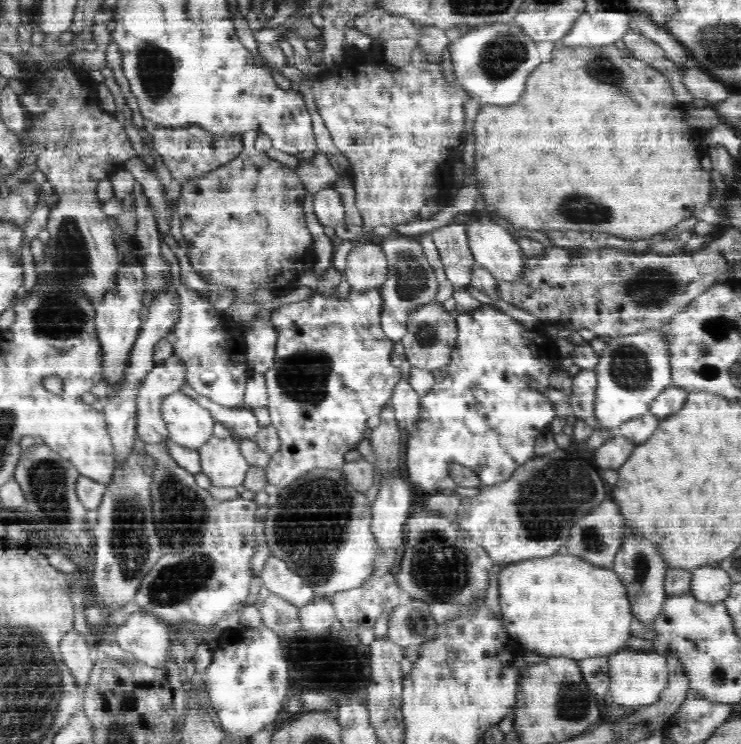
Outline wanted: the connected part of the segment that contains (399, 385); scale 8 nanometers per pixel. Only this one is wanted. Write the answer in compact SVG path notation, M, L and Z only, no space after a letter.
M398 378L398 382L394 384L392 396L389 404L390 409L394 411L395 419L401 427L402 435L405 434L405 429L411 427L418 410L419 394L412 388L410 382L406 382L404 378Z

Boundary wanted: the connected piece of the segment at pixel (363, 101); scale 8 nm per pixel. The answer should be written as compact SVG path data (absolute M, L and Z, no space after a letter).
M381 42L375 44L369 44L367 48L360 48L360 46L353 46L352 44L346 45L345 58L340 66L341 72L330 72L324 79L318 79L316 81L313 96L322 120L326 128L330 132L330 136L333 143L338 148L338 152L342 156L346 157L348 164L350 164L350 170L346 174L348 179L351 179L354 190L356 206L360 211L363 218L363 228L370 234L374 235L371 231L372 227L379 225L386 225L393 228L398 226L407 226L407 224L414 223L415 220L421 218L420 209L430 202L444 201L448 192L451 189L458 187L461 190L465 189L464 181L458 182L454 179L453 164L456 162L464 163L462 159L456 156L456 148L460 146L460 140L462 139L462 132L464 132L464 118L466 118L466 104L470 100L474 100L472 93L468 93L468 90L464 89L464 86L460 85L460 80L457 78L448 84L446 78L444 78L444 66L442 66L441 54L435 56L434 53L424 49L422 44L415 44L414 49L410 49L409 60L402 66L388 65L385 62L387 54L384 54L381 49Z

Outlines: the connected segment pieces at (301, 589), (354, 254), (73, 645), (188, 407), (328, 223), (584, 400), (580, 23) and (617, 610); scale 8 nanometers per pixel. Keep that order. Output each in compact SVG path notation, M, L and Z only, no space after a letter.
M272 557L266 563L262 572L261 582L270 593L277 594L300 607L316 598L314 590L304 583L304 580L297 576L287 564L279 558Z
M371 240L354 245L348 253L345 266L346 278L354 289L381 286L387 281L390 272L383 245Z
M72 632L72 636L64 635L64 644L59 648L63 663L72 673L72 682L76 683L78 691L84 692L93 671L93 649L78 632Z
M180 391L164 399L161 413L167 426L168 440L174 444L198 451L214 437L215 417Z
M332 187L313 193L312 213L322 227L332 228L345 222L345 208L340 195Z
M582 368L572 378L573 393L569 400L571 417L583 418L593 429L594 421L594 390L596 390L596 373L588 368Z
M606 10L588 14L584 11L570 31L557 42L557 46L576 48L576 46L606 46L623 38L628 32L628 14L618 10Z
M570 553L540 556L504 566L497 574L500 614L507 621L512 639L529 653L566 657L575 661L586 657L608 656L626 647L631 636L633 614L625 587L613 572L598 568Z

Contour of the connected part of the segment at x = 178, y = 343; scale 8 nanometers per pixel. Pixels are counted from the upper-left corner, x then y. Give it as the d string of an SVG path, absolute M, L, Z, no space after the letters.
M174 278L172 288L178 317L166 337L172 343L177 362L184 367L185 381L214 404L226 408L243 406L247 380L251 373L244 359L244 326L234 323L225 313L220 313L213 302L178 278Z

